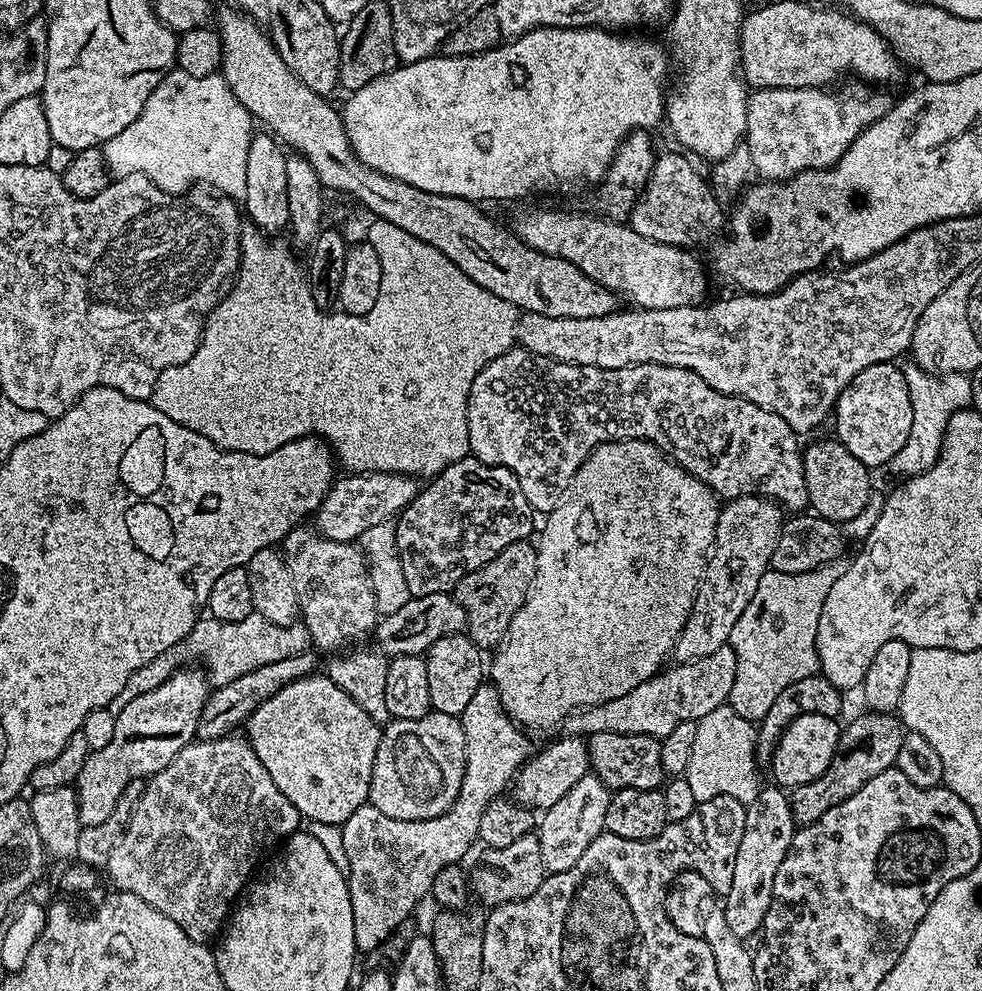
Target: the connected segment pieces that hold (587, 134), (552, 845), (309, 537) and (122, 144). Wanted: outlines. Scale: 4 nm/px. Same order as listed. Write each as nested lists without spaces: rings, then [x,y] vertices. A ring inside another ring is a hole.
[[[535,28],[534,30],[522,34],[521,36],[509,39],[507,42],[501,42],[488,52],[482,52],[478,56],[446,56],[437,54],[428,56],[424,60],[419,60],[413,64],[401,63],[392,72],[387,72],[382,78],[374,78],[374,82],[370,82],[366,86],[362,86],[356,92],[351,93],[347,97],[344,108],[342,107],[342,115],[344,117],[344,129],[346,130],[346,138],[350,142],[350,146],[354,150],[354,154],[361,160],[363,164],[380,172],[383,176],[394,178],[398,182],[406,182],[410,186],[414,186],[418,190],[426,190],[430,194],[442,194],[443,196],[457,196],[463,200],[473,202],[485,202],[484,200],[520,200],[523,196],[528,196],[531,192],[580,192],[587,184],[591,186],[599,185],[604,179],[606,170],[610,166],[610,162],[616,157],[616,150],[620,147],[620,143],[630,135],[631,132],[641,130],[652,130],[656,123],[663,121],[666,116],[666,84],[664,88],[664,79],[668,76],[668,68],[670,72],[670,56],[660,44],[655,44],[652,40],[643,40],[640,34],[620,34],[606,28]]]
[[[589,774],[574,782],[574,786],[570,786],[570,790],[566,790],[566,794],[554,802],[554,806],[543,809],[538,820],[538,835],[545,873],[570,870],[570,866],[582,858],[586,846],[590,846],[590,842],[605,831],[606,810],[611,801],[612,792],[608,787],[598,777]]]
[[[297,526],[282,541],[282,555],[286,570],[290,570],[290,582],[294,582],[294,594],[298,594],[299,619],[307,630],[311,643],[320,648],[340,648],[347,640],[356,640],[373,631],[378,619],[376,595],[368,576],[368,562],[363,551],[355,543],[334,542],[324,536],[307,532],[307,527]]]
[[[173,70],[156,87],[154,94],[146,98],[142,114],[138,114],[138,118],[134,118],[134,122],[130,122],[122,134],[114,134],[114,138],[106,141],[102,147],[108,171],[117,177],[141,172],[164,192],[183,194],[197,186],[207,186],[221,196],[230,196],[240,202],[246,194],[246,158],[254,135],[252,127],[252,116],[246,106],[234,98],[223,76],[213,74],[206,78],[194,78],[194,74]]]

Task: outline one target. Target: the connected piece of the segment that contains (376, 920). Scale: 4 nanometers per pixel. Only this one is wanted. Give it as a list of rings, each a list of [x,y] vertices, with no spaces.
[[[485,682],[474,690],[474,698],[470,698],[470,706],[458,717],[466,736],[466,766],[462,778],[460,797],[446,814],[429,820],[395,820],[386,818],[382,810],[373,804],[363,804],[340,828],[342,844],[345,847],[349,868],[346,873],[348,889],[350,890],[350,906],[354,910],[354,942],[357,953],[372,952],[380,948],[392,936],[392,931],[411,914],[420,899],[430,893],[435,875],[443,867],[460,864],[463,856],[478,840],[478,822],[482,822],[482,810],[491,800],[497,799],[504,787],[509,787],[510,781],[519,773],[522,765],[529,759],[528,740],[523,731],[509,720],[500,704],[491,683]]]

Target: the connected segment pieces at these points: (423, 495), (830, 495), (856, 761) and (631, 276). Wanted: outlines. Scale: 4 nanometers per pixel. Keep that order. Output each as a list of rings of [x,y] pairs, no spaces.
[[[465,458],[446,466],[425,484],[394,520],[409,597],[451,593],[466,574],[486,566],[506,546],[533,535],[534,513],[510,470]]]
[[[835,438],[820,440],[817,444],[812,444],[803,449],[804,458],[804,481],[806,482],[806,494],[811,511],[820,516],[823,520],[830,520],[837,525],[844,526],[847,520],[856,520],[864,512],[864,507],[868,504],[868,499],[872,496],[872,476],[873,473],[846,446],[842,446]]]
[[[861,711],[861,716],[856,716],[842,728],[842,739],[830,766],[814,782],[806,782],[802,786],[791,789],[792,821],[798,826],[813,824],[834,806],[846,802],[850,794],[858,794],[870,778],[882,774],[882,770],[893,767],[898,758],[898,750],[902,750],[905,727],[893,713]]]
[[[532,212],[532,213],[529,214],[528,217],[525,218],[524,221],[521,222],[520,225],[517,226],[517,228],[514,228],[514,232],[515,232],[515,235],[519,236],[520,241],[523,242],[526,246],[530,246],[534,250],[538,250],[539,252],[541,252],[542,254],[546,254],[547,256],[560,256],[566,262],[570,262],[571,264],[576,266],[578,268],[578,270],[582,270],[582,274],[586,274],[594,282],[598,282],[603,288],[609,288],[610,291],[619,294],[621,297],[623,297],[623,299],[624,299],[624,296],[625,296],[626,299],[633,300],[631,303],[633,305],[635,305],[635,307],[638,307],[638,308],[657,308],[658,310],[666,310],[667,308],[690,308],[690,307],[693,307],[693,306],[700,306],[700,305],[703,305],[705,303],[706,297],[704,297],[704,295],[706,295],[707,292],[708,292],[708,276],[709,276],[709,273],[706,271],[706,268],[705,268],[706,273],[704,273],[704,268],[703,268],[702,265],[700,265],[699,258],[696,257],[695,254],[694,254],[695,251],[689,250],[687,248],[676,248],[672,244],[659,244],[658,242],[654,242],[653,240],[651,240],[650,238],[642,238],[642,234],[638,234],[637,232],[635,232],[632,229],[632,227],[629,226],[627,223],[615,222],[613,219],[610,219],[610,218],[603,218],[603,219],[604,220],[598,220],[594,216],[574,216],[572,214],[567,215],[564,212]]]

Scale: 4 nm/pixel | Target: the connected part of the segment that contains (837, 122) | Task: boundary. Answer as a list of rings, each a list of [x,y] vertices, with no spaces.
[[[852,82],[845,92],[840,92],[835,96],[832,90],[823,88],[758,88],[749,95],[748,98],[748,131],[746,133],[746,146],[752,155],[752,167],[757,177],[763,178],[768,182],[783,182],[791,179],[800,172],[805,172],[811,168],[829,168],[838,162],[838,158],[842,158],[842,154],[846,154],[846,150],[854,142],[854,138],[858,138],[858,134],[862,134],[864,128],[869,128],[876,120],[883,118],[890,107],[890,99],[888,100],[887,91],[873,90],[867,83]]]

